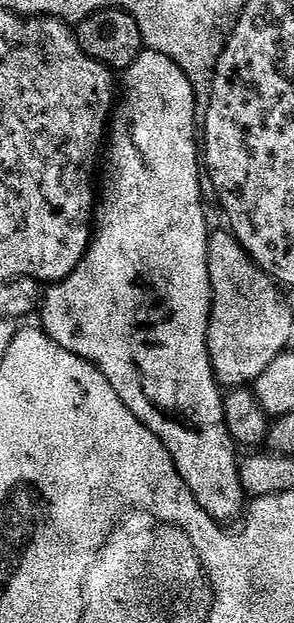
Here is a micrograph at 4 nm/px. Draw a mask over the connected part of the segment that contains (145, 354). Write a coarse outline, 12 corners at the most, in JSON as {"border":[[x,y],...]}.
{"border":[[143,48],[40,306],[196,503],[248,498],[208,351],[200,114]]}

